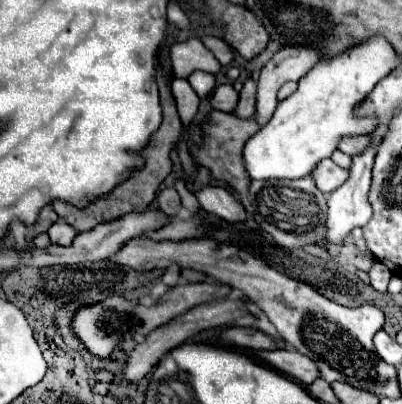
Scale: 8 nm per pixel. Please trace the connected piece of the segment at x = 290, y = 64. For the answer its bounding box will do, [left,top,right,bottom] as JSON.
[256,45,322,125]

